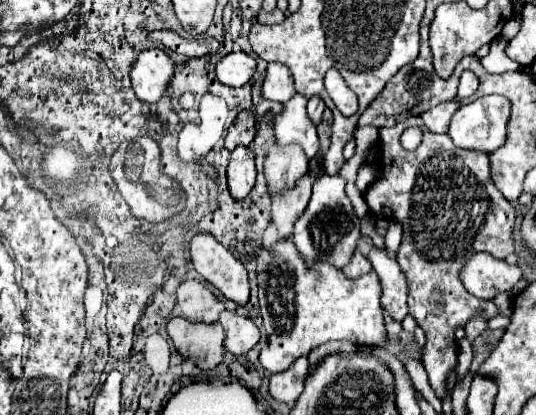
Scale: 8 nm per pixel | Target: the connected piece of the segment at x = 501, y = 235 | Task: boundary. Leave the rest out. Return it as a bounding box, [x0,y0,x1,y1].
[365,116,515,398]

